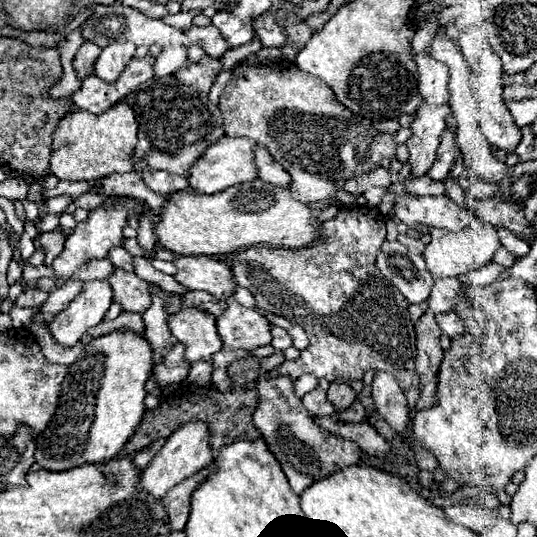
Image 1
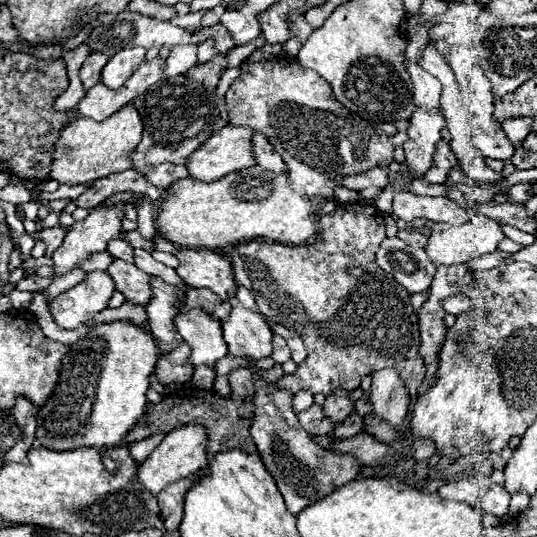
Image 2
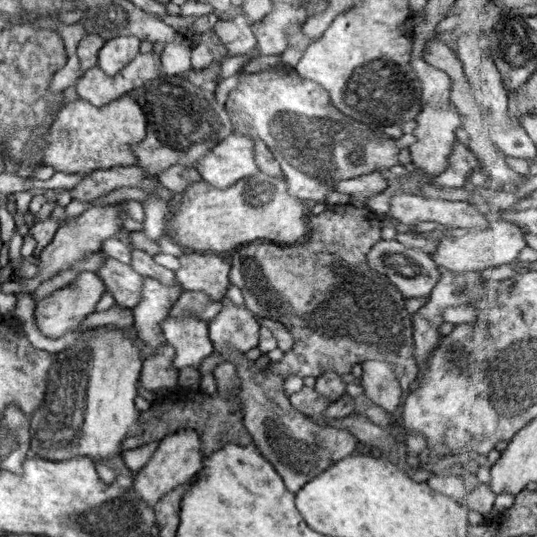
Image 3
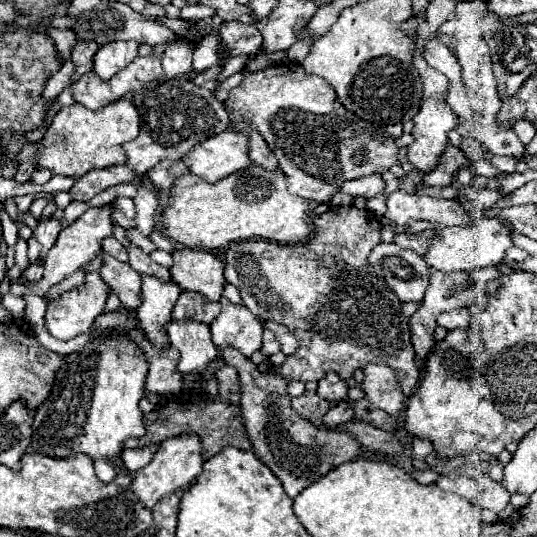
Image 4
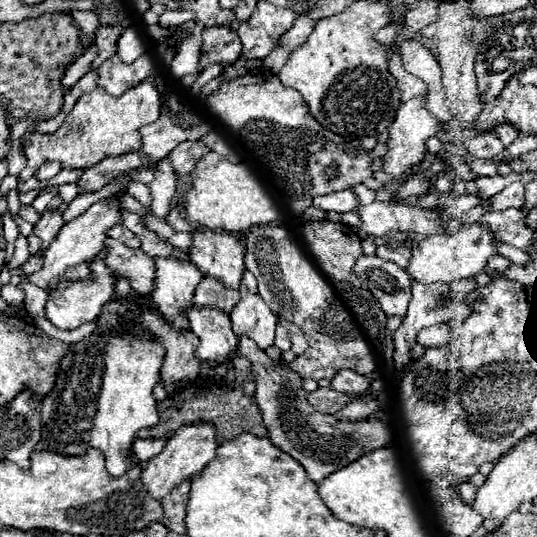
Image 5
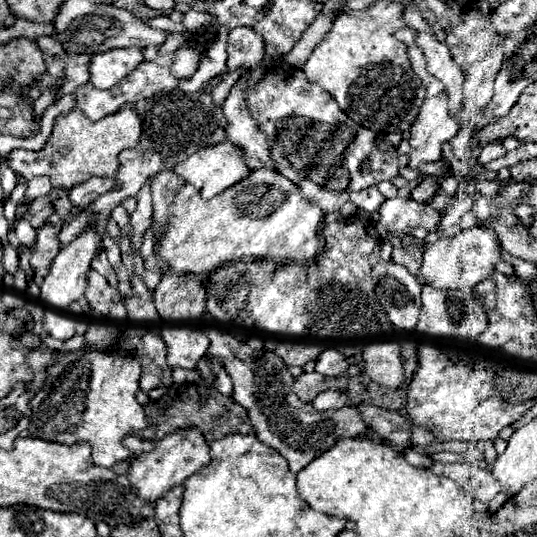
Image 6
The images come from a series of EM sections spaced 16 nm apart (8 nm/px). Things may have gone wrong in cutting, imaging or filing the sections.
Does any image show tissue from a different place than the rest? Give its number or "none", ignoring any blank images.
none

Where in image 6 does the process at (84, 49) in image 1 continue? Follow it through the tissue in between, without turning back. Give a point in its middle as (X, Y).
(77, 69)

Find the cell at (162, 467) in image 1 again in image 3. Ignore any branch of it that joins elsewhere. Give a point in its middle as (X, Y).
(178, 460)

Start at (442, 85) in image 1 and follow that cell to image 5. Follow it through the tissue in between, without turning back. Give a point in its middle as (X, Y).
(412, 88)

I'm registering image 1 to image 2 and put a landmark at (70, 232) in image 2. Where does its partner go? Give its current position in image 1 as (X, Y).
(70, 236)

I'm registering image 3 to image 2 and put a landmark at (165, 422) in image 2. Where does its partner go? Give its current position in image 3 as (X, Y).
(156, 429)

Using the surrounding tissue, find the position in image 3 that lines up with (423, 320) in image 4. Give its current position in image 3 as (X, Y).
(427, 316)

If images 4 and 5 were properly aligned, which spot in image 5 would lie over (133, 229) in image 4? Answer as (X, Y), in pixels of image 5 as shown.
(147, 215)

